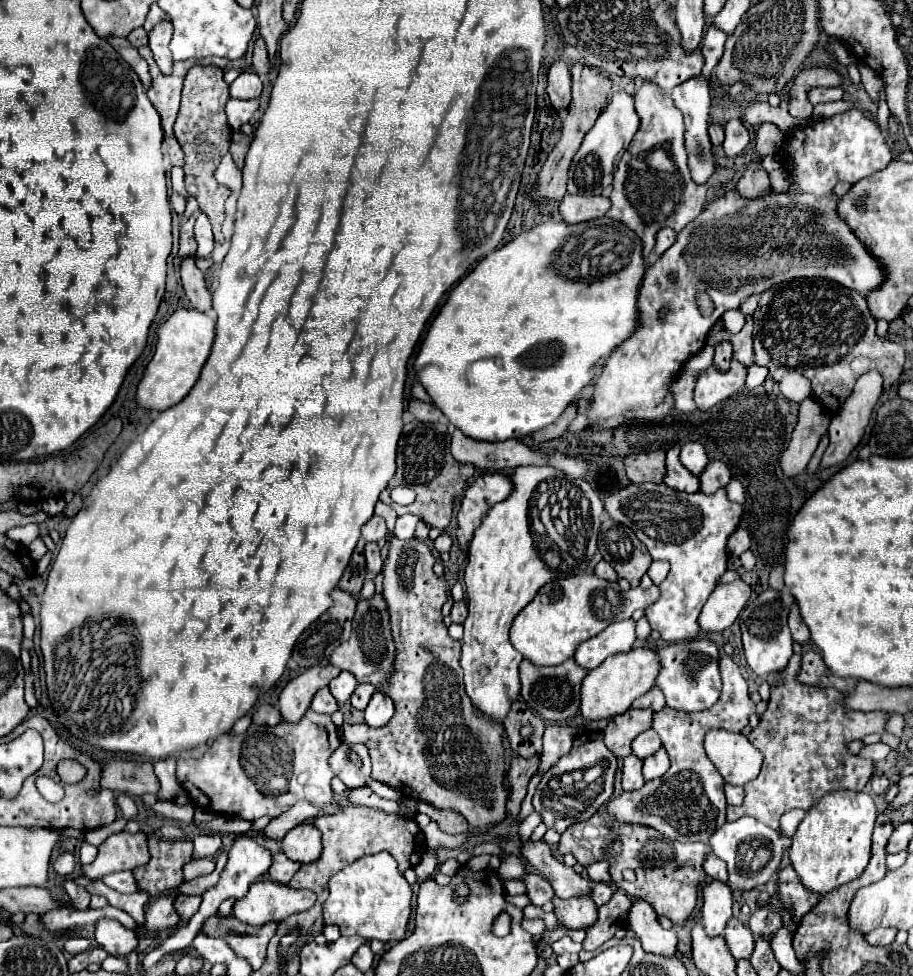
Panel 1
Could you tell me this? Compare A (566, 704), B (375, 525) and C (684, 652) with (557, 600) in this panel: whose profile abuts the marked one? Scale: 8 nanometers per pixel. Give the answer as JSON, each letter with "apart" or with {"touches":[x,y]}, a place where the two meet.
{"A":{"touches":[546,666]},"B":"apart","C":"apart"}

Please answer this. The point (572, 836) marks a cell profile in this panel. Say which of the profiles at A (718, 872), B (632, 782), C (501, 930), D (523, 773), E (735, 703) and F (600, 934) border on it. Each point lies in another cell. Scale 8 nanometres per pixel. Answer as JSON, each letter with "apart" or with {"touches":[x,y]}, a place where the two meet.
{"A":{"touches":[702,866]},"B":"apart","C":"apart","D":"apart","E":{"touches":[651,827]},"F":{"touches":[625,892]}}

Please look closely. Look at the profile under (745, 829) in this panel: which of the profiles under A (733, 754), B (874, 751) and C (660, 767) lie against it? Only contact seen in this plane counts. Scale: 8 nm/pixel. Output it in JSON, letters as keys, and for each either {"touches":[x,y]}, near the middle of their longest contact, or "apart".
{"A":"apart","B":"apart","C":"apart"}

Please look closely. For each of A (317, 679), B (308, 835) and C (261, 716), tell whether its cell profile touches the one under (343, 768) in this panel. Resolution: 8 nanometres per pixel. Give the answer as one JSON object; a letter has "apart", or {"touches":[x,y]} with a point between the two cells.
{"A":"apart","B":"apart","C":"apart"}

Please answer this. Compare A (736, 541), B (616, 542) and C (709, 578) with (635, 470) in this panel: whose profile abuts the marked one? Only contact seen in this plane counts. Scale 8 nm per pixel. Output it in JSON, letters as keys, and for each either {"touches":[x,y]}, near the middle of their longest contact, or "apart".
{"A":"apart","B":"apart","C":{"touches":[646,482]}}

